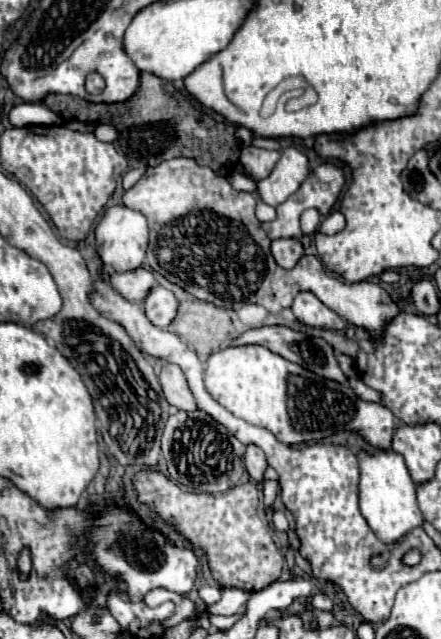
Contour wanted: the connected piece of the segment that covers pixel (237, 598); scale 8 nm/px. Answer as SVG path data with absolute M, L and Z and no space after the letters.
M223 587L221 589L221 601L207 607L209 613L215 615L233 615L239 613L245 607L245 601L249 601L249 593L245 593L243 589L233 589L233 587Z

